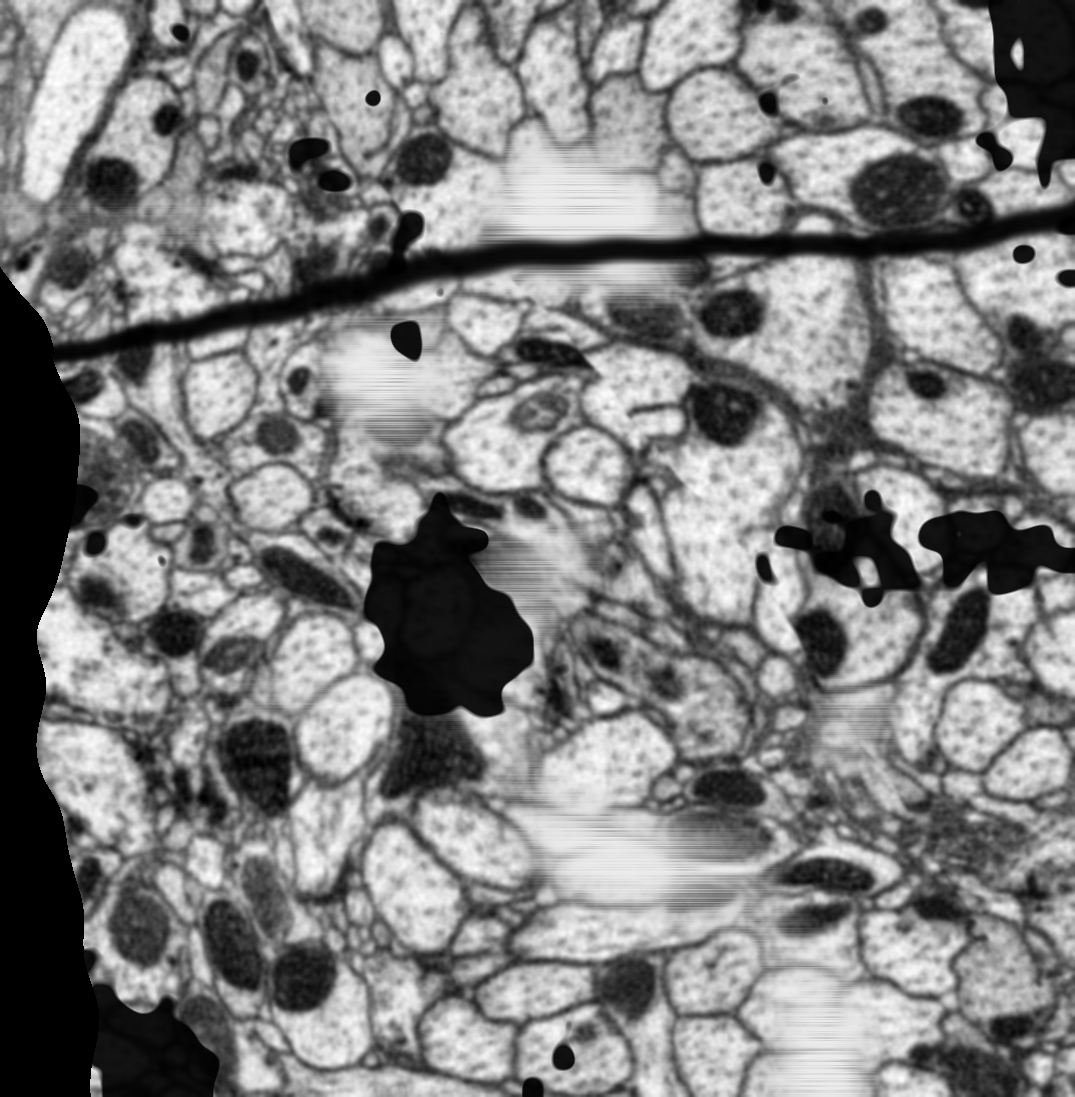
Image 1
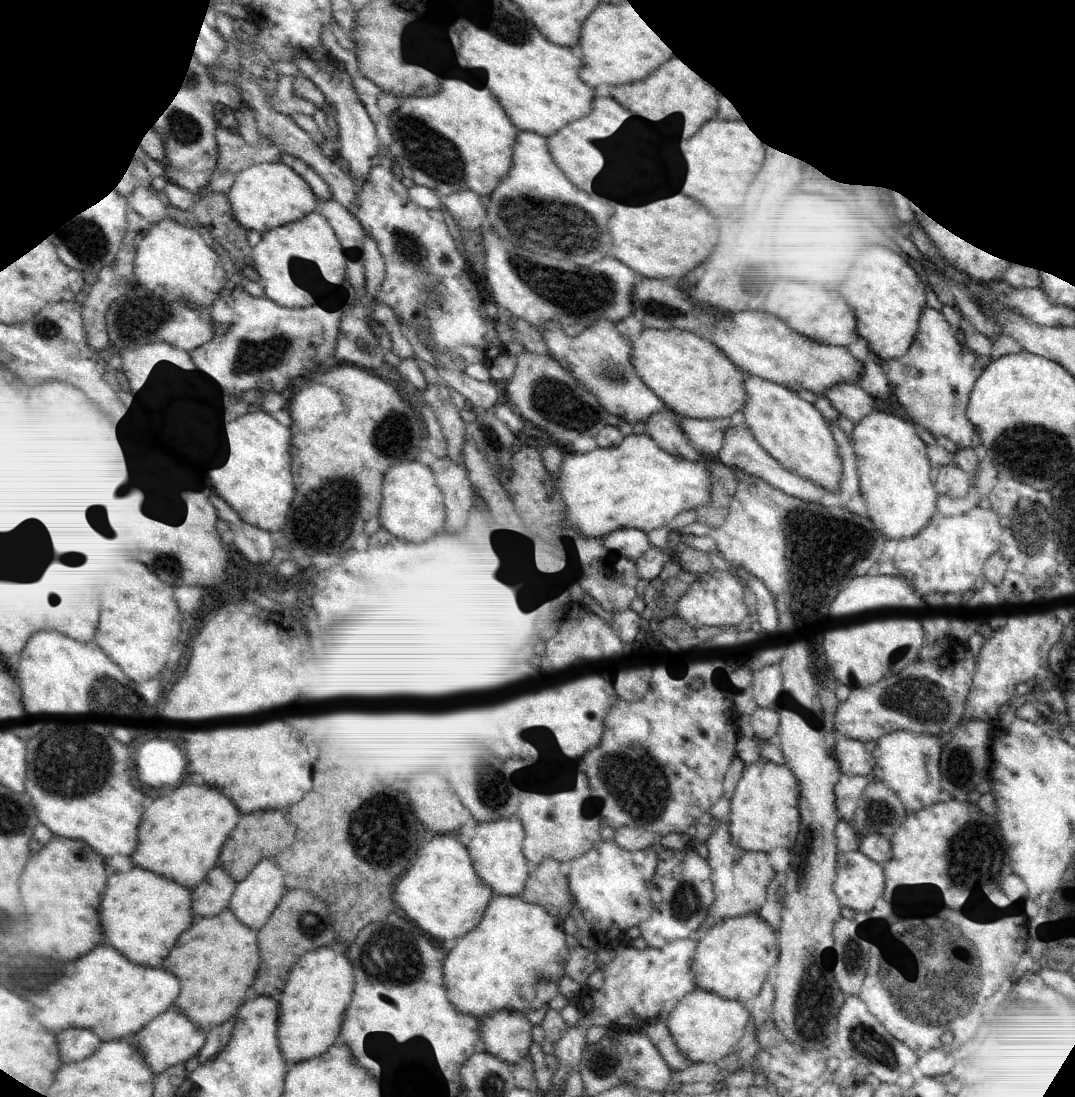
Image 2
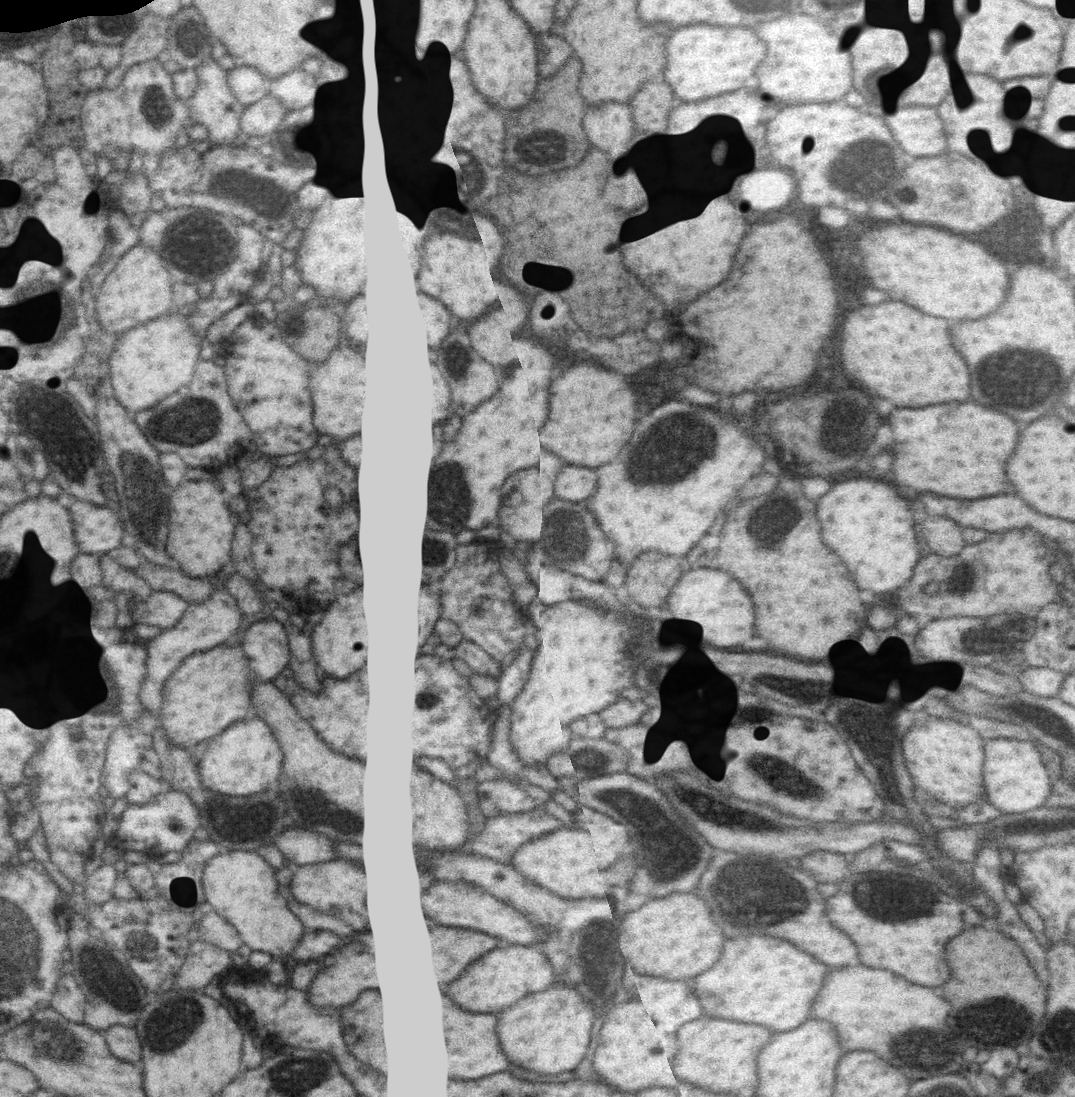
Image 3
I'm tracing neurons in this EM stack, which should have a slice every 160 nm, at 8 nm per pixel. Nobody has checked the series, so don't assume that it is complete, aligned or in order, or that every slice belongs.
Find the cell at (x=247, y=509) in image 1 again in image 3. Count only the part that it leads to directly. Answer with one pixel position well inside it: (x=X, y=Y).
(x=200, y=526)

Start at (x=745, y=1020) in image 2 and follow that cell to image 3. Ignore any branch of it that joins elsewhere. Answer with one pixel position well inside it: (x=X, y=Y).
(x=139, y=292)

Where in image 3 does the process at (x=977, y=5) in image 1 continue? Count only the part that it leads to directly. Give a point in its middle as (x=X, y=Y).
(x=989, y=31)

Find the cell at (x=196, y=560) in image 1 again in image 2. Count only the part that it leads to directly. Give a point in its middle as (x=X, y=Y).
(x=878, y=810)

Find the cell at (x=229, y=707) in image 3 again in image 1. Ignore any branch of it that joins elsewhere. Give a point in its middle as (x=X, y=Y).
(x=318, y=649)

